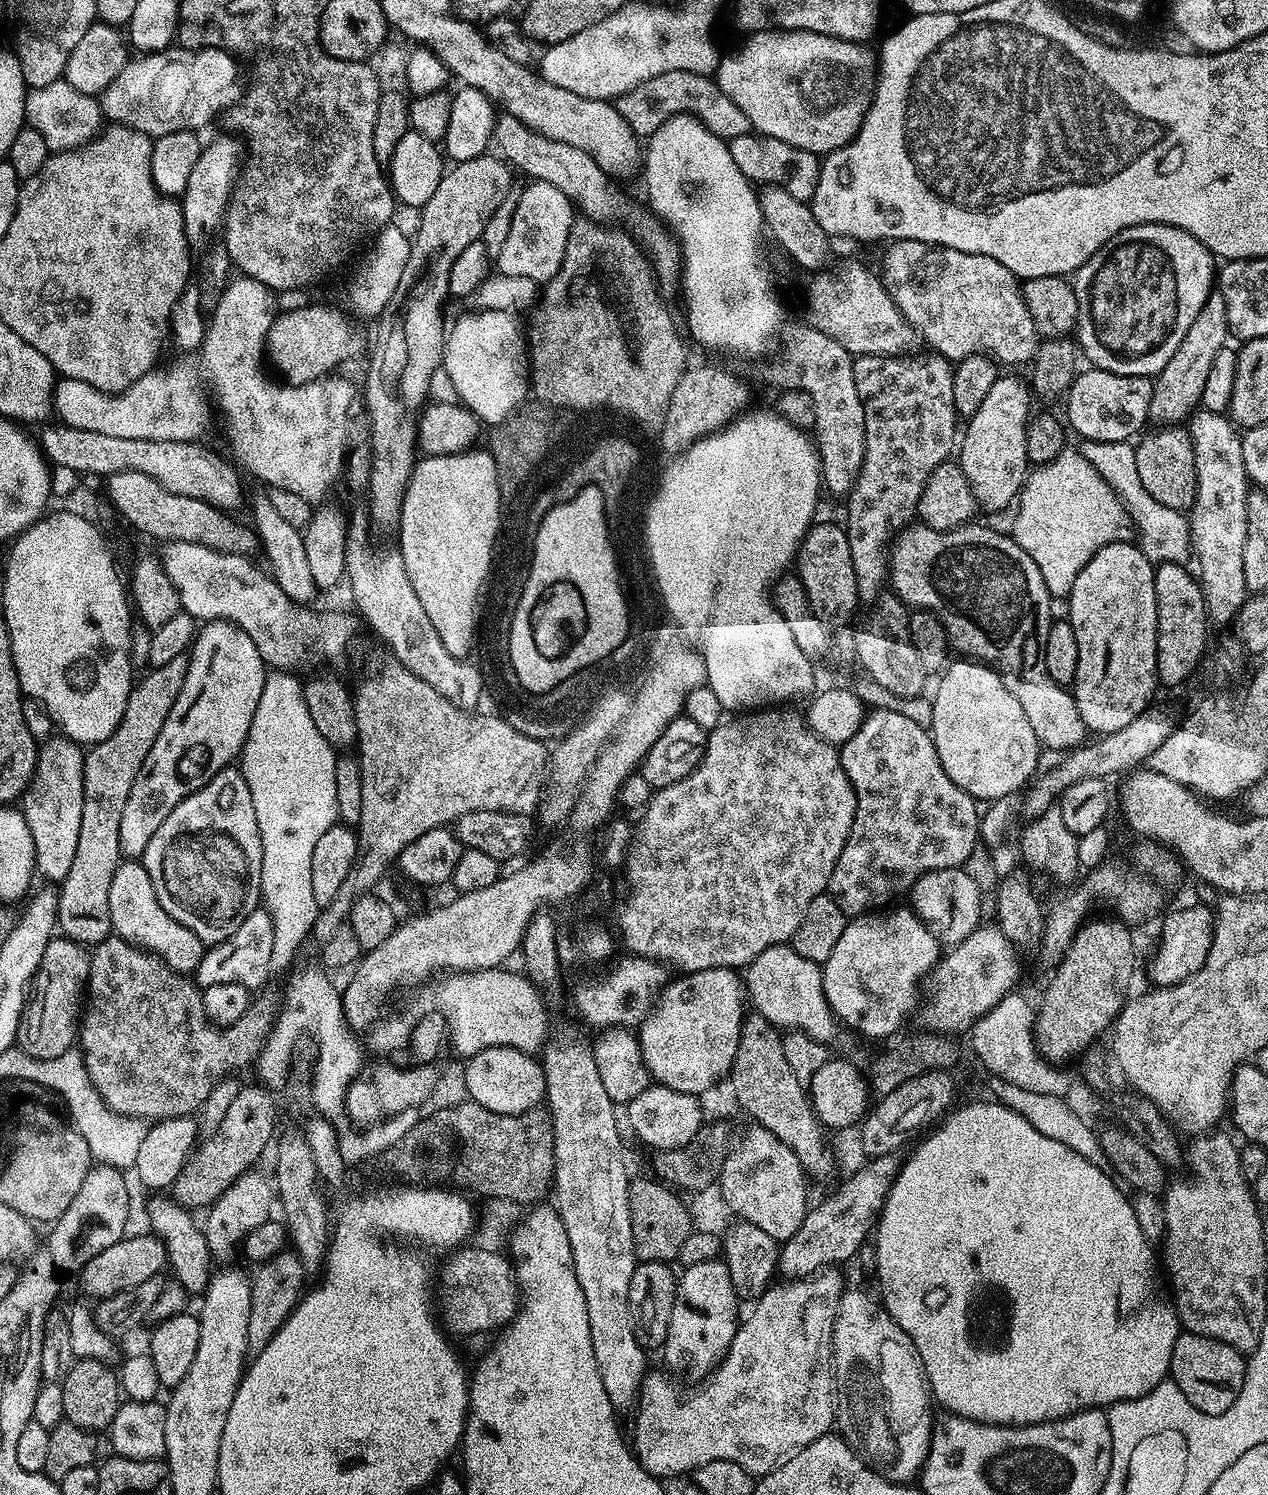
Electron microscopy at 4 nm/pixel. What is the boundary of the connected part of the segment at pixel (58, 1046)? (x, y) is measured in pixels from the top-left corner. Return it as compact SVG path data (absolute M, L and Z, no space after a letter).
M64 936L49 939L35 975L29 1004L18 1026L22 1048L35 1060L50 1060L71 1051L79 1029L90 966L89 951Z

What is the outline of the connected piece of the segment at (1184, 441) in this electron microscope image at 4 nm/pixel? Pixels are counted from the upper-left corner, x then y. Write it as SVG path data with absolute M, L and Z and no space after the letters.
M1164 426L1153 436L1135 445L1138 464L1138 475L1142 486L1151 498L1157 499L1163 506L1172 507L1183 513L1191 509L1196 500L1196 463L1194 446L1188 429L1184 426Z

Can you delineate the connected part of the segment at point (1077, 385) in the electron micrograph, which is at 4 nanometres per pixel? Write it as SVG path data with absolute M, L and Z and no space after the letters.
M1089 367L1088 372L1081 371L1078 378L1074 379L1071 385L1067 388L1066 399L1068 398L1068 420L1067 423L1070 425L1072 423L1072 428L1077 432L1078 435L1084 436L1088 440L1098 440L1100 442L1118 442L1131 441L1133 439L1132 435L1139 430L1143 424L1147 425L1149 423L1148 411L1150 410L1150 398L1152 397L1152 385L1153 381L1146 376L1123 376L1122 374L1114 374L1113 372L1107 372L1101 368Z

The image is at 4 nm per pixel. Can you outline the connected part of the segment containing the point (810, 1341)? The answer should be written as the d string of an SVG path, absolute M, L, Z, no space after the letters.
M820 1274L817 1275L815 1278L796 1278L793 1279L791 1282L784 1282L788 1284L778 1285L779 1283L777 1283L775 1286L769 1286L765 1288L764 1293L762 1293L762 1295L760 1295L760 1297L755 1301L755 1303L753 1303L756 1305L753 1306L752 1313L750 1313L749 1316L747 1313L747 1315L745 1315L743 1319L739 1321L736 1333L734 1334L734 1342L730 1346L730 1350L728 1351L728 1353L724 1355L724 1360L716 1367L715 1372L713 1372L707 1380L703 1381L703 1383L701 1383L699 1387L697 1387L700 1389L698 1389L697 1392L694 1393L693 1396L685 1402L685 1404L672 1404L672 1388L664 1380L658 1381L657 1384L649 1390L648 1401L646 1401L645 1404L641 1406L640 1417L638 1417L636 1420L636 1444L634 1443L634 1455L636 1459L640 1461L640 1465L642 1465L642 1467L651 1474L651 1476L655 1476L657 1478L665 1478L664 1476L680 1476L683 1474L683 1472L688 1472L688 1474L692 1474L695 1473L698 1466L714 1460L729 1460L730 1462L738 1462L738 1466L742 1466L747 1472L751 1472L753 1474L763 1474L769 1472L771 1468L775 1468L781 1460L791 1456L792 1453L797 1452L799 1448L805 1448L807 1444L809 1444L810 1442L814 1442L814 1438L829 1435L830 1429L833 1427L836 1413L838 1411L838 1408L828 1408L828 1373L834 1370L834 1361L832 1359L832 1328L836 1325L836 1308L840 1304L840 1294L842 1288L841 1285L836 1285L836 1280L834 1277L824 1275L828 1274Z

